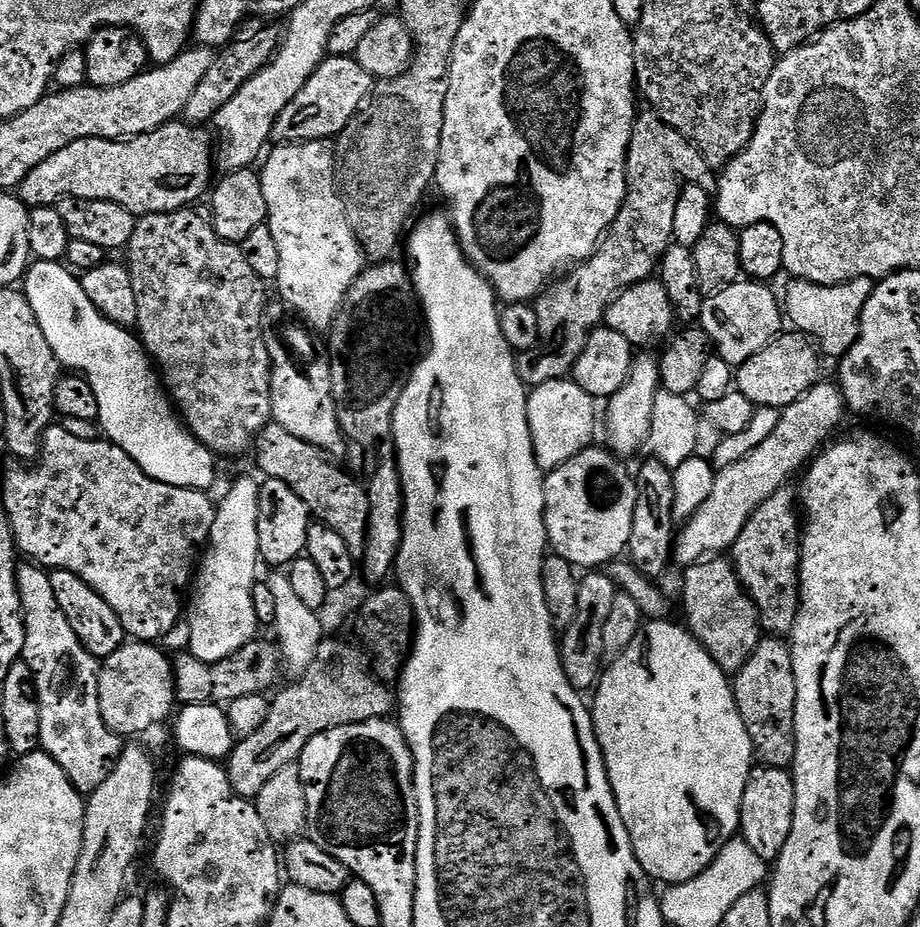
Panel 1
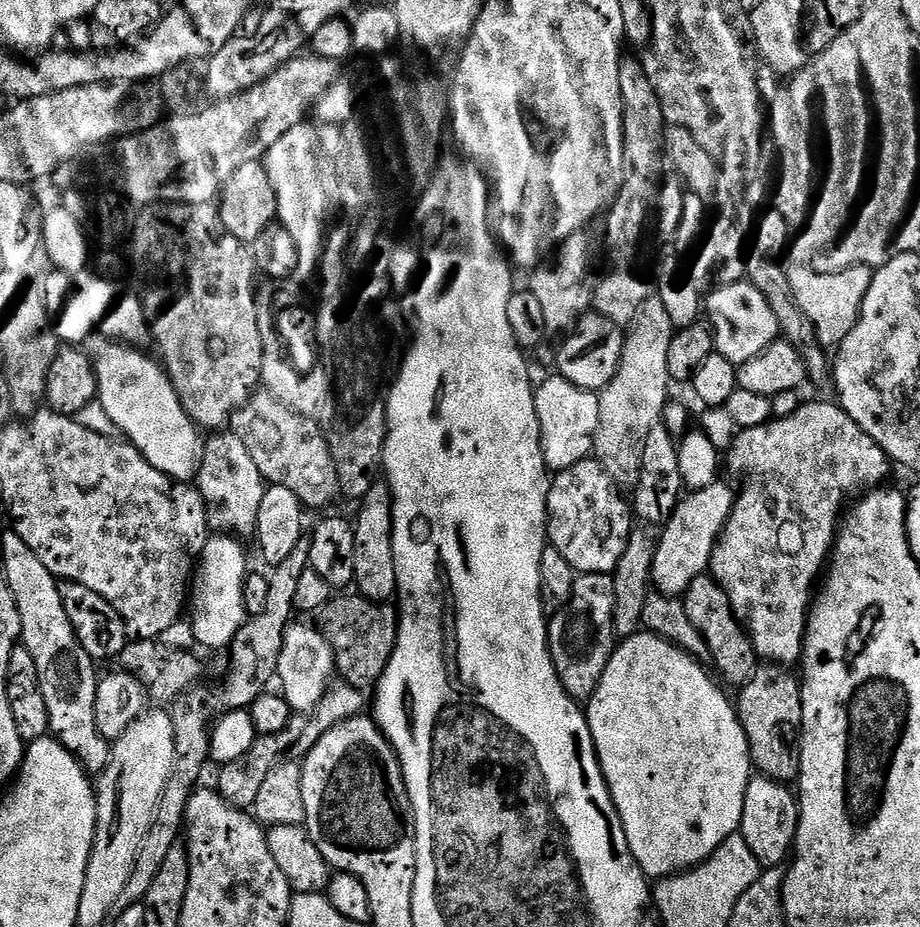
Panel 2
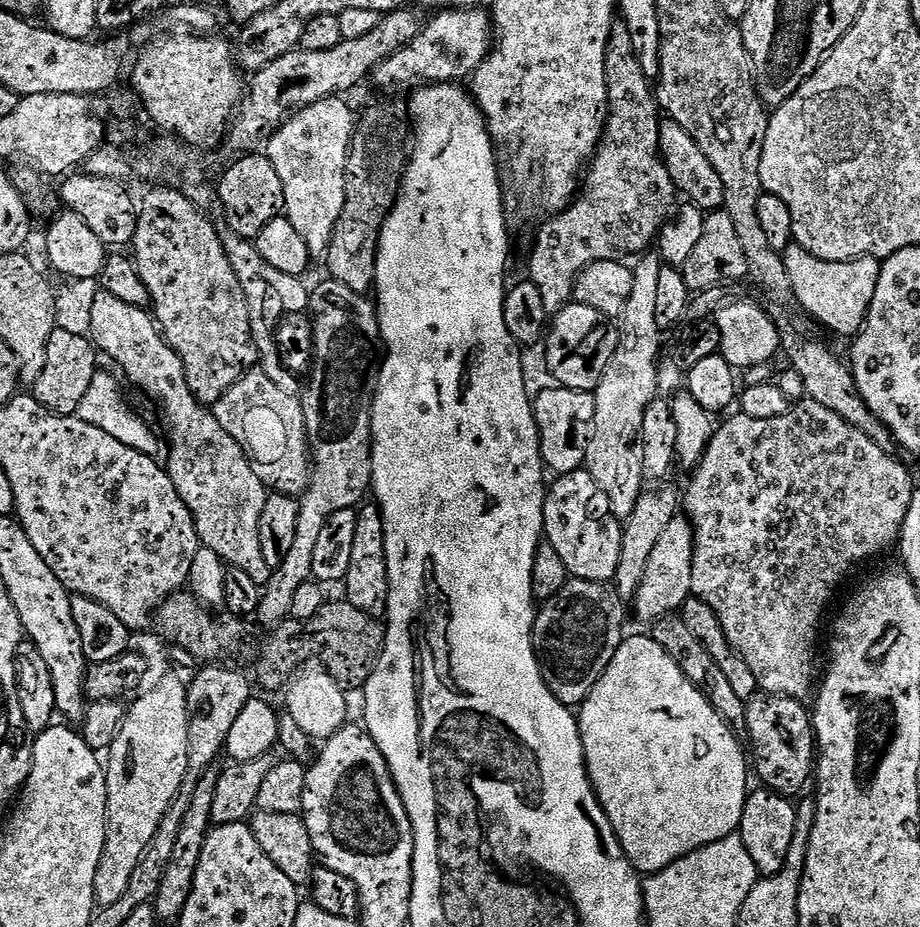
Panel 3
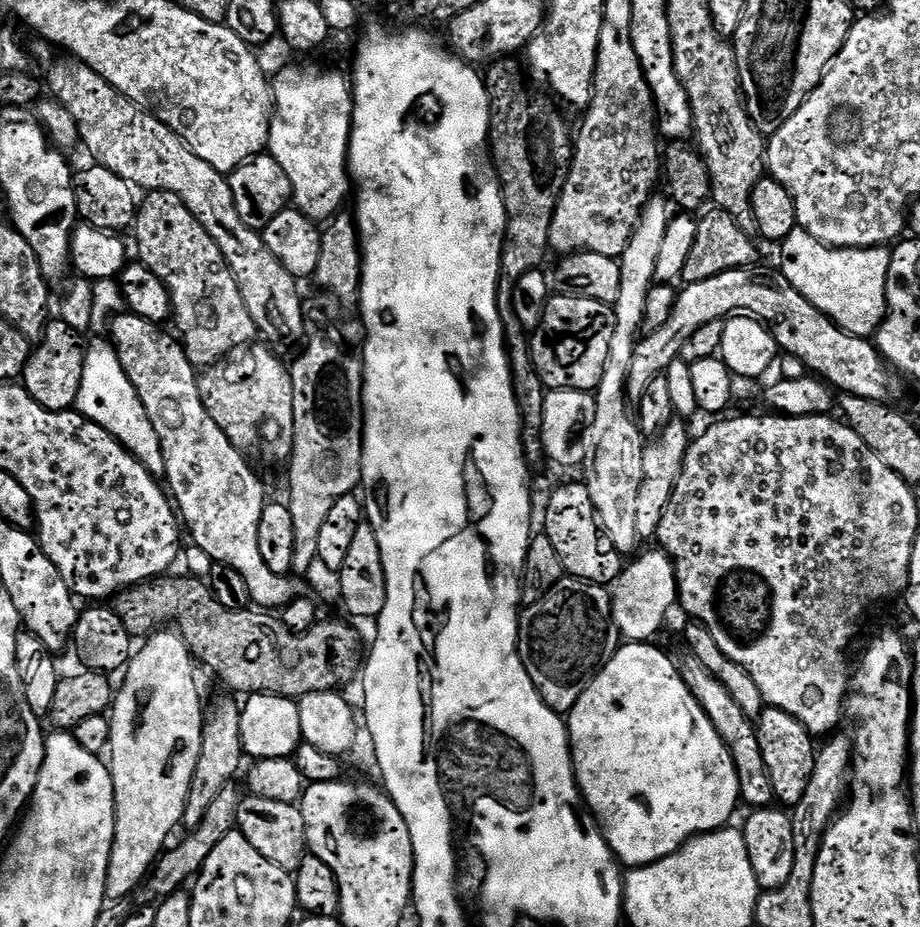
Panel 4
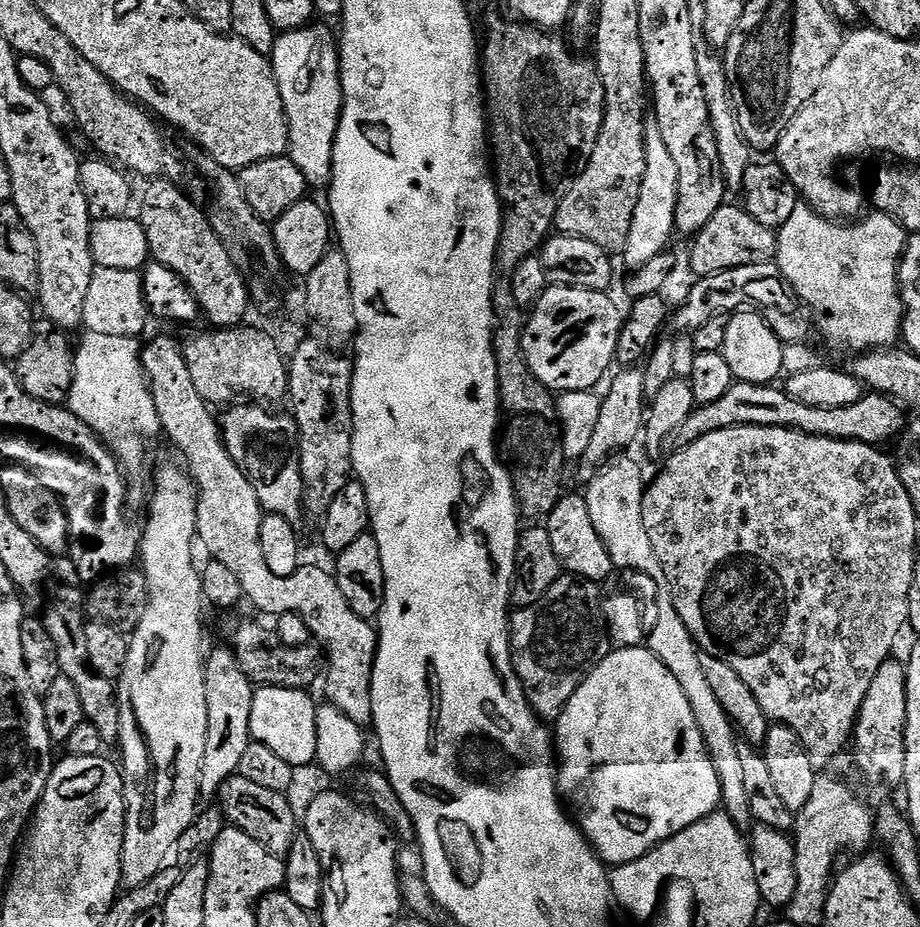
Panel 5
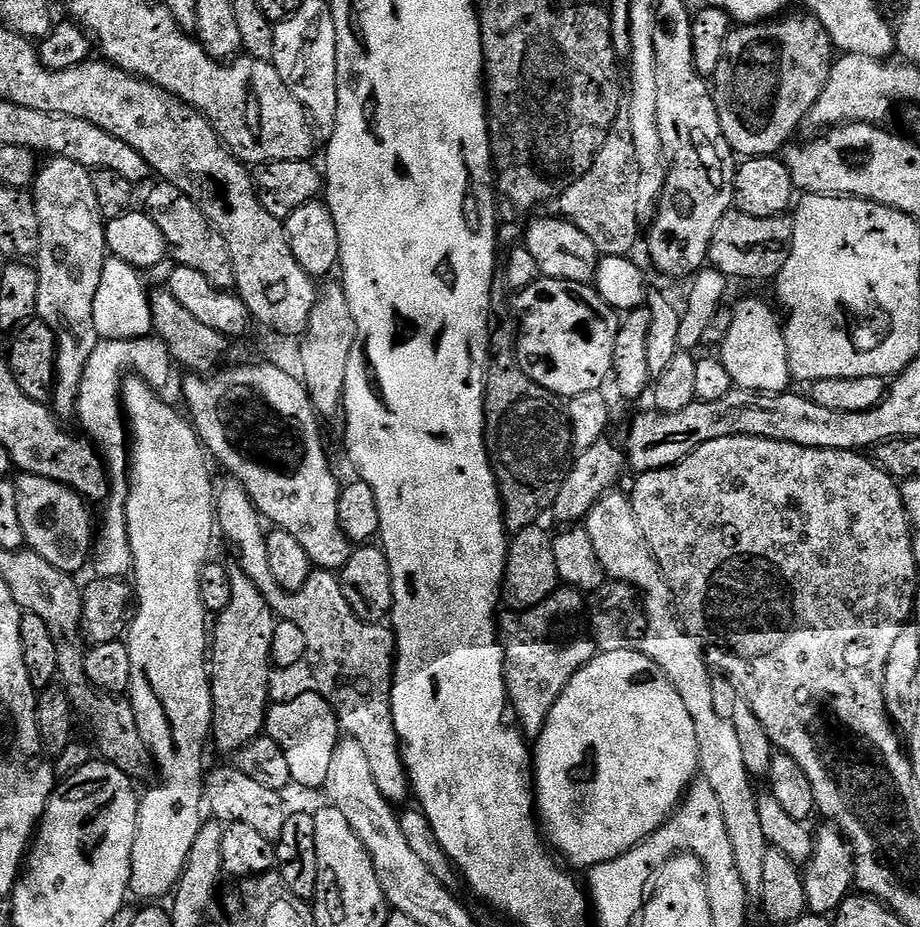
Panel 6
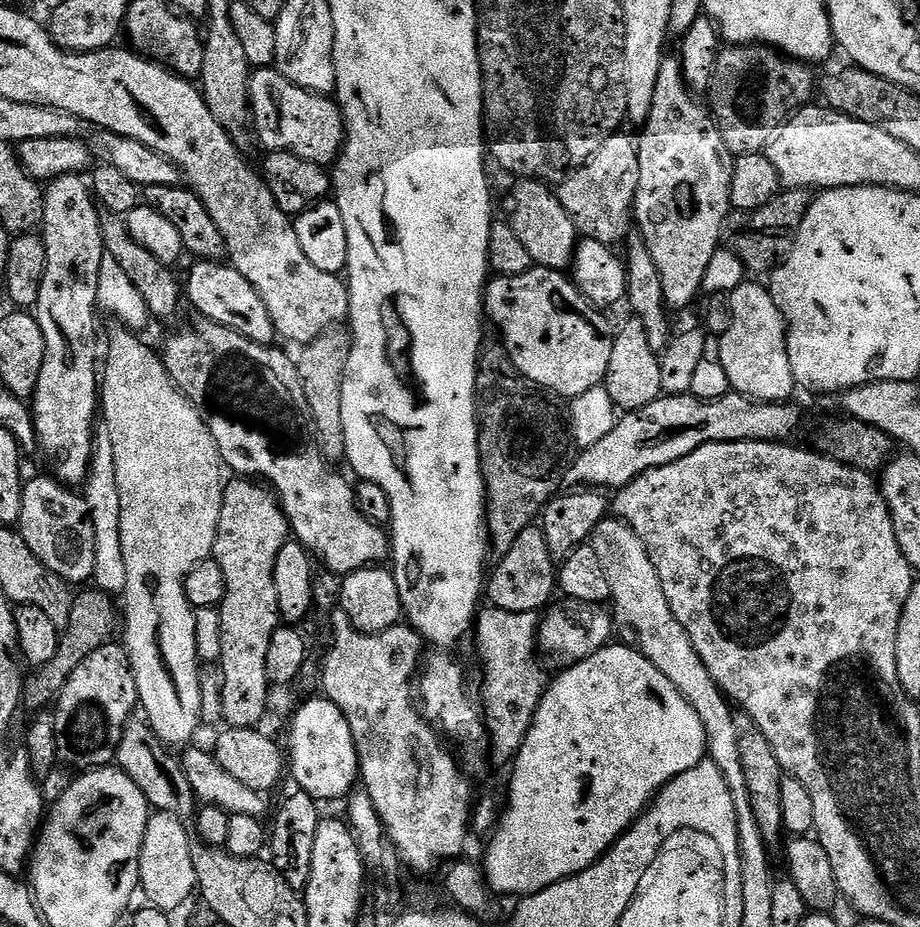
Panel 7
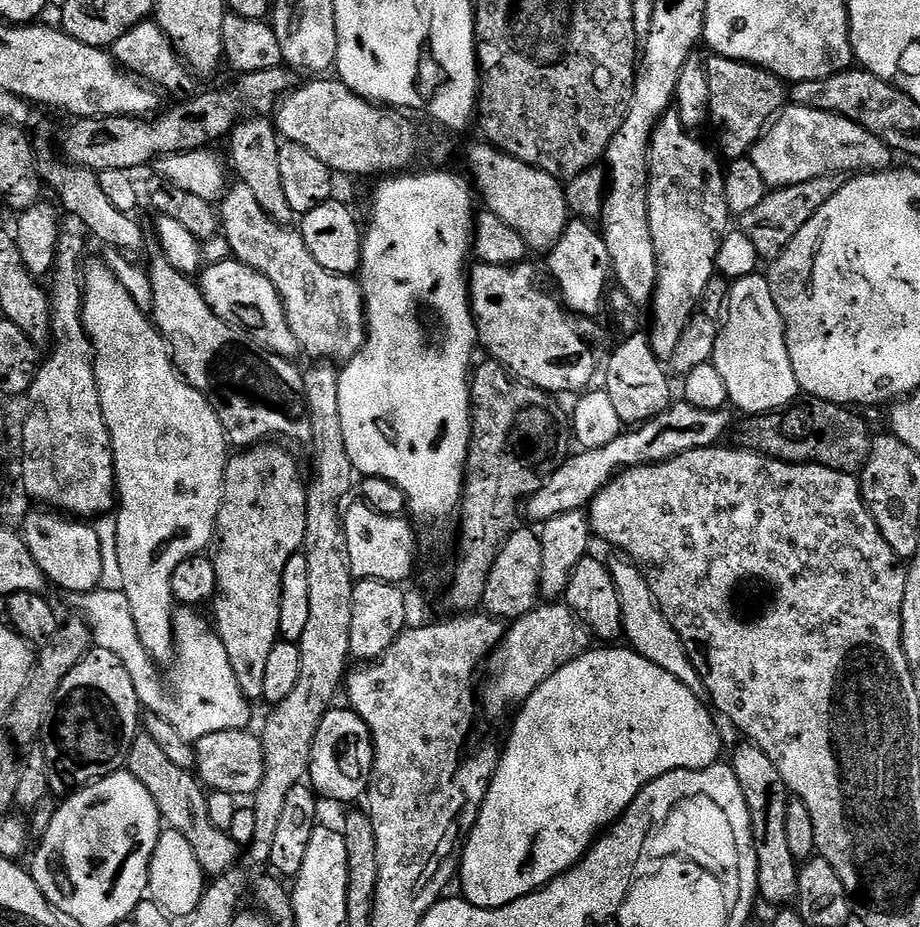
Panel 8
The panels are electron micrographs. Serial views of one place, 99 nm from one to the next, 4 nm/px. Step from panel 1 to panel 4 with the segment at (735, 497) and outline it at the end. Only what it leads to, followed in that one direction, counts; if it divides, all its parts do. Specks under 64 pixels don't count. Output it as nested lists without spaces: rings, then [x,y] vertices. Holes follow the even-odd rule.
[[[663,550],[648,552],[641,560],[625,567],[619,578],[611,585],[612,620],[621,637],[628,642],[652,642],[660,627],[678,604],[676,591],[676,566]]]

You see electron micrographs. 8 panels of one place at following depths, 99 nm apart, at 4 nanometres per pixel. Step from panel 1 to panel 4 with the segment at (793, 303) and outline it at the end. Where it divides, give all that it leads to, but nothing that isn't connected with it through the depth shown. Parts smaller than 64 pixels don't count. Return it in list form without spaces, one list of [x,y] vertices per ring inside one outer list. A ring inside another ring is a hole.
[[[797,226],[779,248],[783,279],[791,287],[818,306],[818,310],[829,316],[842,331],[865,338],[875,337],[888,311],[886,278],[892,253],[887,247],[830,248]]]

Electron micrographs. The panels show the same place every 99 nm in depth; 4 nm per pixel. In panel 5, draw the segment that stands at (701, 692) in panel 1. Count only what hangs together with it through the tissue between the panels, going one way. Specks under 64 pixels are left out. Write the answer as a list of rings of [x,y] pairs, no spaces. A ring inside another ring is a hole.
[[[647,647],[616,648],[609,652],[608,657],[574,690],[574,698],[566,702],[566,710],[554,722],[554,748],[558,753],[558,771],[556,773],[556,786],[565,805],[572,804],[575,823],[585,840],[588,841],[593,852],[608,866],[629,864],[642,858],[663,840],[669,840],[674,834],[694,826],[702,818],[721,807],[720,783],[718,774],[714,770],[714,762],[704,745],[702,730],[698,730],[698,722],[694,722],[694,710],[690,710],[690,702],[686,702],[686,694],[682,694],[682,686],[678,686],[678,678],[658,662],[658,658],[649,652]]]

